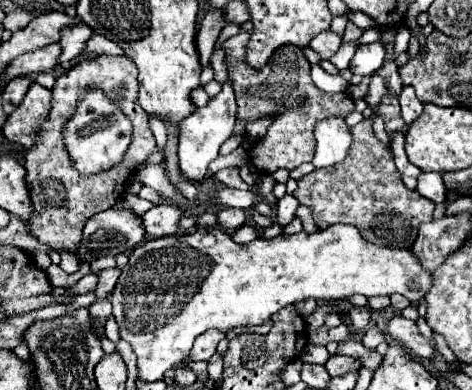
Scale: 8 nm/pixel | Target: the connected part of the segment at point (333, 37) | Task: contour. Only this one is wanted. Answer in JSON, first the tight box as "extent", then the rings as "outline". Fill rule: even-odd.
{"extent":[310,30,342,60],"outline":[[[324,30],[310,40],[310,46],[320,54],[322,60],[330,60],[340,48],[340,44],[342,44],[342,36],[338,36],[332,30]]]}

